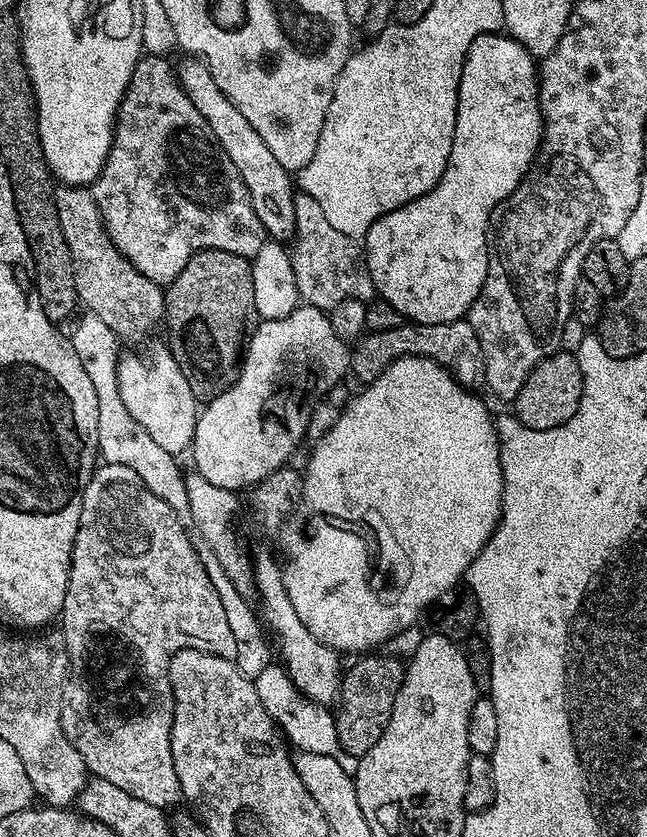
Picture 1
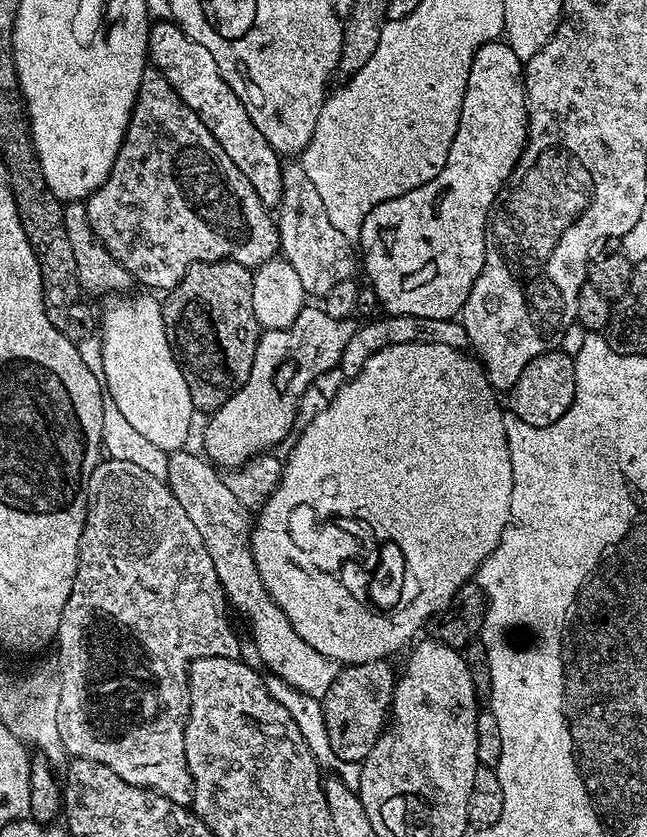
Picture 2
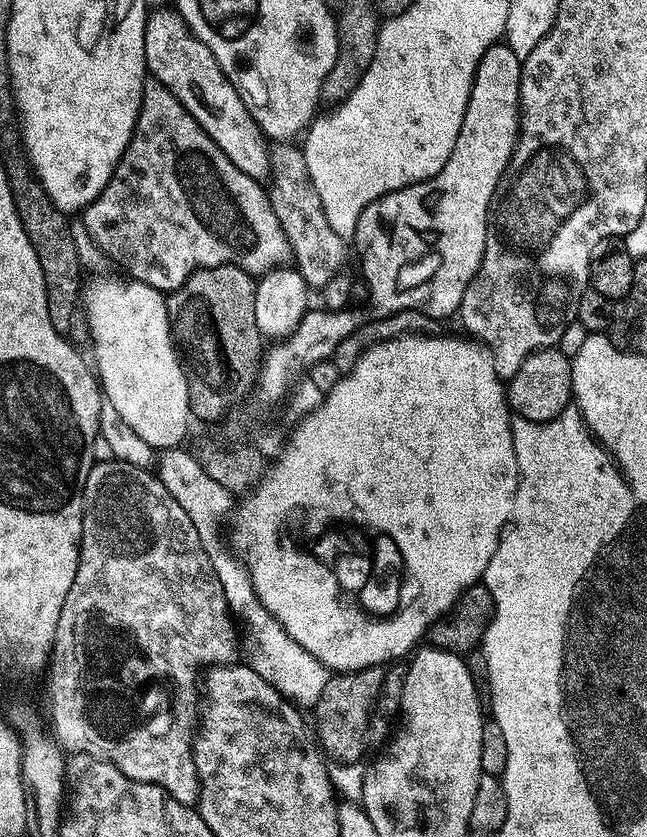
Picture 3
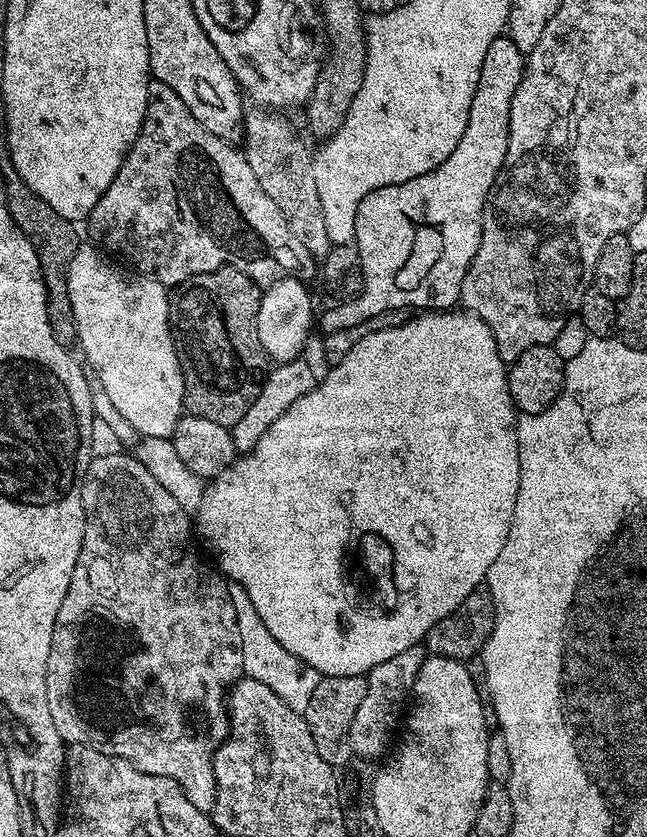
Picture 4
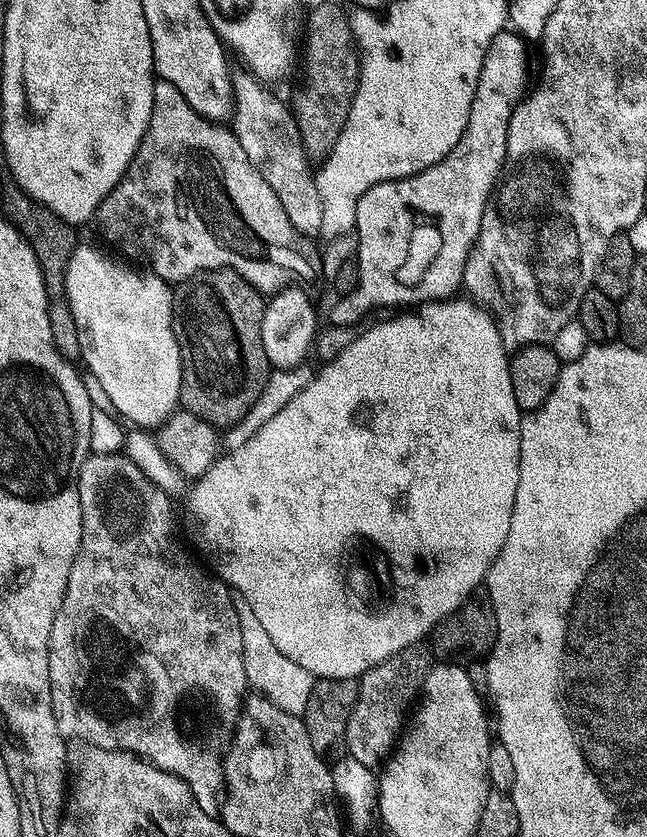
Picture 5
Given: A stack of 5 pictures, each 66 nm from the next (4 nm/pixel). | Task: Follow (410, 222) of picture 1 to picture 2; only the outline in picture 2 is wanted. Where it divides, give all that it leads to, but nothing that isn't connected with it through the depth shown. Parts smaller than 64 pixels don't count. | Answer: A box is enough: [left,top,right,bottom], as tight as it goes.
[358,42,528,320]

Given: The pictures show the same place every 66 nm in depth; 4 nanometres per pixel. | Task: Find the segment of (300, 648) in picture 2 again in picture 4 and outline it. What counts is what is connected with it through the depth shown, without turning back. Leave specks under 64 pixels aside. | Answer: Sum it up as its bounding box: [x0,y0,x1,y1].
[228,583,318,713]

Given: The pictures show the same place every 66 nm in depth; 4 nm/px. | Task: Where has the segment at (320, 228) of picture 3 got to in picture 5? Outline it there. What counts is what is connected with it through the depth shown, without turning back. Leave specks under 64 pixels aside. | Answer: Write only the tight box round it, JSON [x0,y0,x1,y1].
[230,74,322,238]

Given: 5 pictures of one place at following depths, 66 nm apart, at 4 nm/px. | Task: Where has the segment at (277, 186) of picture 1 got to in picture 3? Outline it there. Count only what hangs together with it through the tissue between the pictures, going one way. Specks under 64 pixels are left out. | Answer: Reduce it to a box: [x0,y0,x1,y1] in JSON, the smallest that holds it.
[146,7,270,182]

